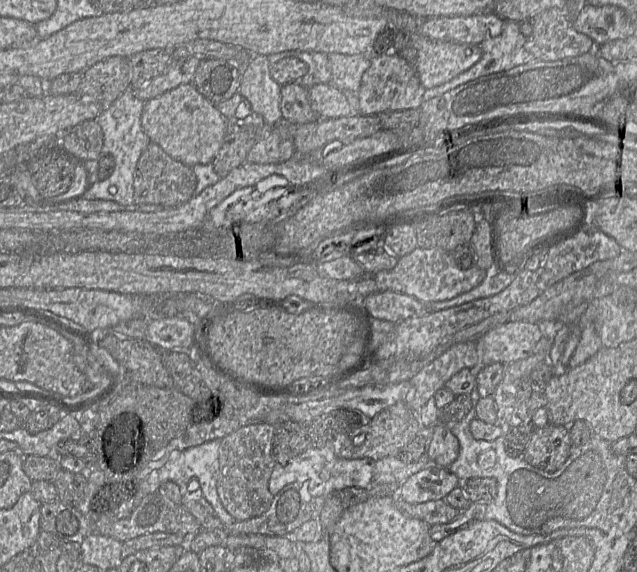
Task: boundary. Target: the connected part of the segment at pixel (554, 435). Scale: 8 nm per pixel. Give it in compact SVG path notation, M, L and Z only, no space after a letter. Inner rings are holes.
M548 424L534 430L523 459L537 469L553 472L567 460L571 447L564 426Z

